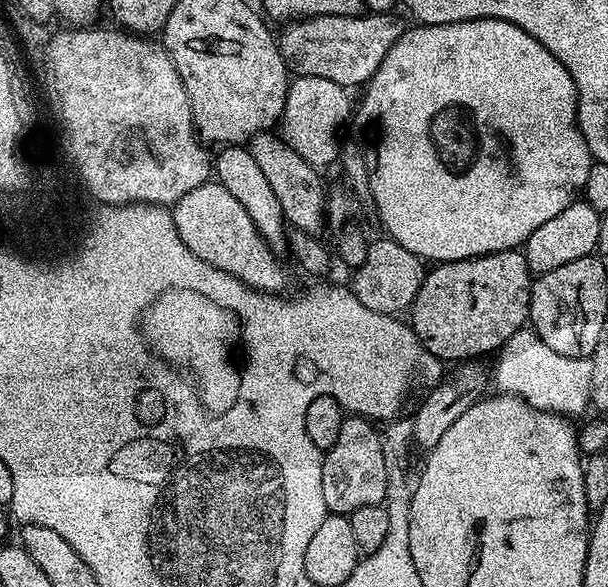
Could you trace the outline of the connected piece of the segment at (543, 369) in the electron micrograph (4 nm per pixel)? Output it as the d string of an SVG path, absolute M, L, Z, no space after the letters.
M531 326L520 328L514 337L510 337L495 356L496 368L490 371L497 392L505 395L517 395L526 400L530 406L540 411L553 411L555 415L565 417L583 416L592 402L590 393L591 358L562 357L562 353L554 353L542 337L538 337Z

